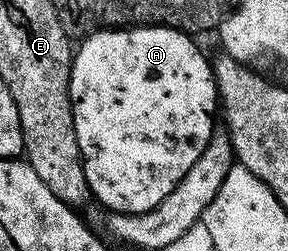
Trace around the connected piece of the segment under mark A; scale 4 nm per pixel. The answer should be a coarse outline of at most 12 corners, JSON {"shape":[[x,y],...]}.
{"shape":[[171,26],[77,43],[90,193],[143,214],[214,134],[211,59]]}

